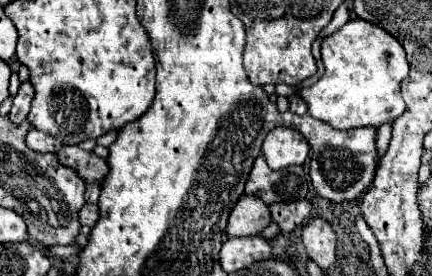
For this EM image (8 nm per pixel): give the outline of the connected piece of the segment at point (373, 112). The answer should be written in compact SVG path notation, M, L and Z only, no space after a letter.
M363 19L347 21L339 31L323 39L321 57L325 73L317 83L299 93L307 101L309 115L335 129L353 129L379 127L403 113L405 101L399 85L409 73L409 63L401 43L385 29Z

